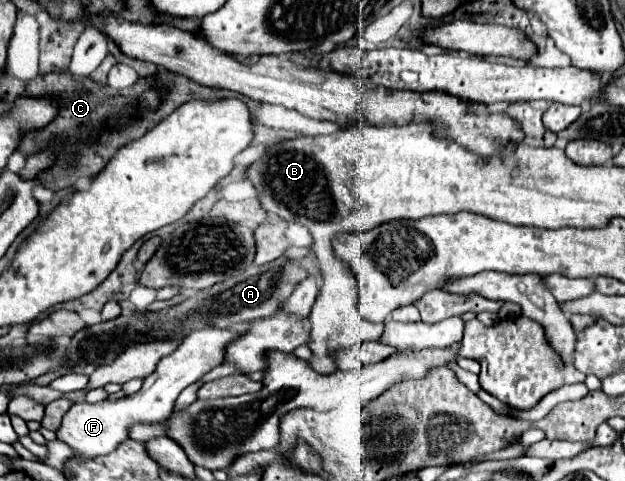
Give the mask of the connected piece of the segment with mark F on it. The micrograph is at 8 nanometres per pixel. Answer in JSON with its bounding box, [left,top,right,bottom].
[56,328,238,458]

